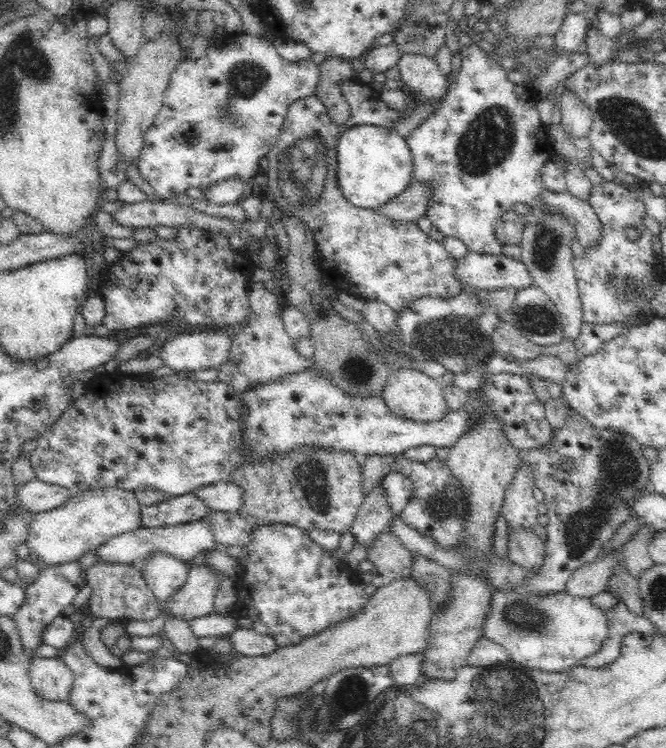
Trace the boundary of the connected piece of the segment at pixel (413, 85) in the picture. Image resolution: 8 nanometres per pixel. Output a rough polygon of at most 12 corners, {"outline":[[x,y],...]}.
{"outline":[[402,53],[397,67],[406,90],[440,101],[447,90],[430,55]]}

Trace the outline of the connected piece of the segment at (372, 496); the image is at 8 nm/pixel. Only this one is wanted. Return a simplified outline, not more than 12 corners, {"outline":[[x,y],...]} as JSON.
{"outline":[[379,482],[365,496],[351,524],[365,549],[386,532],[394,513]]}

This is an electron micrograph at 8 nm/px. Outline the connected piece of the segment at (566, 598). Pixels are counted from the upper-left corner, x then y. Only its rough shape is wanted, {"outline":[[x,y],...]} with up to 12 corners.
{"outline":[[566,591],[491,594],[482,638],[551,673],[600,652],[608,616]]}

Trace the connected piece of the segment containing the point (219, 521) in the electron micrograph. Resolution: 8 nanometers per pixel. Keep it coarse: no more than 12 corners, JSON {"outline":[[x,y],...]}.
{"outline":[[211,511],[216,541],[250,544],[254,527],[236,512]]}

